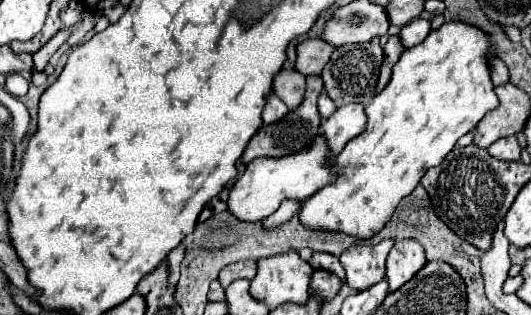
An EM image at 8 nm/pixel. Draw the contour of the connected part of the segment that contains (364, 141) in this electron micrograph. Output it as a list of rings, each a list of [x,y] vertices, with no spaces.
[[[447,21],[439,29],[433,29],[423,43],[405,49],[393,67],[389,85],[365,107],[365,131],[351,139],[335,157],[335,171],[339,171],[339,177],[301,203],[301,221],[307,221],[309,229],[343,231],[363,239],[375,235],[375,231],[389,221],[397,203],[415,189],[425,171],[439,165],[455,147],[457,139],[473,131],[485,113],[495,109],[497,95],[487,61],[487,55],[493,53],[491,47],[491,37],[477,25],[467,21]]]

